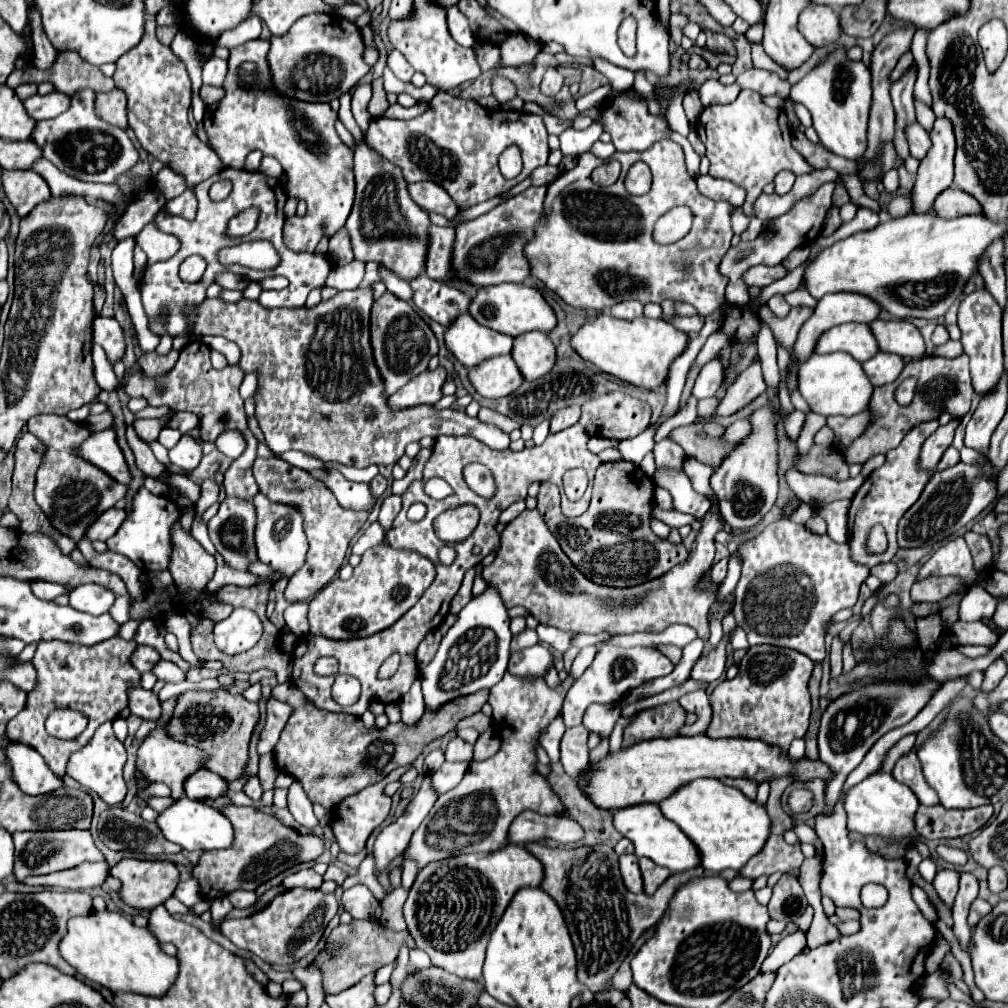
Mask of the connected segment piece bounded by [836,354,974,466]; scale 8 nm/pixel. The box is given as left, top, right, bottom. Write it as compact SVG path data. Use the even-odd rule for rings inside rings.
M962 354L962 356L958 356L958 358L942 358L942 356L926 356L926 358L922 358L922 360L914 360L914 362L910 362L910 364L906 364L906 368L904 368L904 372L902 372L902 376L900 376L902 380L896 380L894 384L886 384L886 386L878 386L878 388L874 388L874 394L872 394L872 402L870 402L870 426L866 428L866 432L862 432L862 436L858 436L850 446L846 446L846 448L836 448L842 456L844 456L844 460L846 460L846 464L864 464L870 456L874 456L874 454L886 454L886 452L890 452L890 450L894 450L900 442L902 442L902 438L914 428L914 426L918 426L918 424L922 424L922 422L930 422L930 420L938 420L938 416L942 414L942 412L950 412L952 416L956 416L956 418L964 418L968 412L970 412L970 402L972 402L972 394L974 394L974 388L972 388L972 380L970 380L970 372L968 372L968 356L966 354ZM906 378L916 378L916 392L914 392L914 398L912 398L912 402L908 404L908 406L902 406L902 404L898 404L896 402L896 398L894 398L894 392L896 392L896 388L900 386L900 382L902 380L906 380Z

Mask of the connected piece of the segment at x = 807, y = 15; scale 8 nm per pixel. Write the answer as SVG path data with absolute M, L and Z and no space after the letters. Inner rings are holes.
M810 4L810 8L806 8L806 12L800 16L798 30L812 46L836 44L842 36L840 12L830 6Z

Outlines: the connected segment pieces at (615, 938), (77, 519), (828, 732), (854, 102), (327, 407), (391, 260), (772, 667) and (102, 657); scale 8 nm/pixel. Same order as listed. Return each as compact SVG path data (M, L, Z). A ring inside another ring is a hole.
M530 842L526 846L544 866L544 880L542 880L542 890L550 894L556 904L560 906L566 926L570 930L576 956L578 956L578 980L584 984L588 990L592 988L594 980L588 980L588 974L594 978L600 978L600 986L614 976L622 960L628 956L632 950L634 942L638 936L654 926L662 914L666 912L674 892L688 884L694 878L702 876L714 876L710 870L694 870L694 872L684 872L684 874L672 874L656 892L654 896L638 896L626 890L622 884L622 876L618 870L618 854L614 852L612 846L582 846L582 848L548 848L538 842ZM606 970L612 970L612 974L606 974Z
M40 414L40 416L34 416L28 420L28 432L34 434L38 440L42 440L42 444L46 446L46 452L44 452L44 458L42 458L42 464L36 472L36 488L34 488L34 498L36 498L36 504L44 510L44 514L48 518L54 520L54 528L58 532L62 532L64 536L70 536L76 544L86 538L86 532L88 528L96 522L98 516L102 516L106 510L110 510L122 496L126 496L128 492L128 486L124 484L118 484L112 476L108 476L104 470L100 470L98 466L90 464L88 460L80 458L76 454L78 446L90 438L90 428L82 422L72 422L68 420L66 416L46 416L46 414Z
M922 678L922 682L918 684L908 684L908 682L872 684L872 686L862 686L858 690L852 690L850 694L834 700L826 708L818 732L818 750L820 750L820 760L824 764L830 764L830 768L834 768L834 780L826 782L824 810L830 810L836 804L846 776L862 762L862 758L872 748L872 744L878 738L882 738L886 732L902 724L908 724L930 702L930 698L938 688L940 684L930 678Z
M836 50L790 90L790 98L810 110L822 146L848 160L862 160L868 148L870 96L870 72L866 64L848 60L844 50Z
M356 288L356 290L346 290L346 292L338 292L334 298L330 300L322 300L320 304L316 304L314 308L278 308L278 310L270 310L270 308L264 308L258 300L240 300L236 304L230 304L230 302L222 302L220 298L206 298L204 302L200 302L198 306L186 306L184 308L184 314L188 316L188 328L194 336L206 336L206 334L212 334L212 336L224 336L232 342L238 344L242 356L240 356L240 362L238 362L238 368L244 370L244 374L250 374L250 372L256 372L258 374L258 392L256 392L256 402L254 402L254 408L256 408L256 418L258 418L258 424L264 432L264 438L266 438L266 444L272 452L276 454L282 454L282 452L288 452L288 450L302 450L302 452L310 452L314 456L318 456L320 460L328 462L328 460L334 460L334 462L340 462L340 464L346 464L346 466L354 466L354 468L364 468L364 466L370 466L370 464L384 464L384 466L394 466L402 456L404 456L404 448L406 444L410 442L416 442L424 436L440 436L440 434L466 434L466 436L474 436L478 438L480 442L488 444L490 448L494 450L506 450L510 446L510 434L502 432L498 426L492 426L492 424L484 424L480 422L478 418L470 418L466 412L462 410L436 410L432 404L422 404L422 406L412 406L412 408L404 408L404 410L392 410L388 406L388 396L384 394L384 380L380 376L380 370L374 362L374 354L372 354L372 344L370 344L370 312L368 310L362 310L362 304L368 304L362 302L362 288Z
M356 142L354 176L356 200L346 222L354 258L362 262L384 262L394 274L408 282L422 276L426 272L426 256L430 246L428 228L432 222L430 216L410 200L402 170L378 158L368 144Z
M750 646L746 656L740 662L740 672L732 680L720 682L714 692L710 694L712 704L712 722L706 730L712 738L760 738L768 744L778 744L782 748L788 748L794 738L800 738L806 734L810 724L810 692L808 692L808 680L814 668L814 662L806 658L806 654L794 652L790 648L778 648L778 646Z
M120 636L98 642L94 646L70 644L62 640L40 642L32 658L32 664L36 664L36 672L38 672L38 684L28 694L28 700L22 712L8 722L8 730L6 730L8 738L12 742L32 746L36 752L44 756L50 770L58 772L58 776L64 776L70 754L84 748L92 738L94 730L102 722L116 720L118 714L124 708L128 708L128 690L130 686L138 688L142 678L142 674L130 662L130 656L136 652L136 648L138 648L136 640L124 640ZM54 706L72 706L72 708L84 710L90 716L90 724L86 732L70 740L70 744L64 744L62 740L48 736L48 732L44 730L44 720Z

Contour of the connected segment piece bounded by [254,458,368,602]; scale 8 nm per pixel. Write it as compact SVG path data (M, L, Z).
M256 458L254 462L254 478L260 486L260 492L280 504L288 504L292 508L298 508L304 518L304 532L310 542L306 564L288 580L284 598L288 602L300 602L312 598L324 584L328 584L336 572L342 566L342 560L346 556L346 550L352 542L352 538L360 532L364 522L368 520L366 512L354 512L346 510L338 504L334 494L314 476L310 476L306 470L300 470L280 458Z

